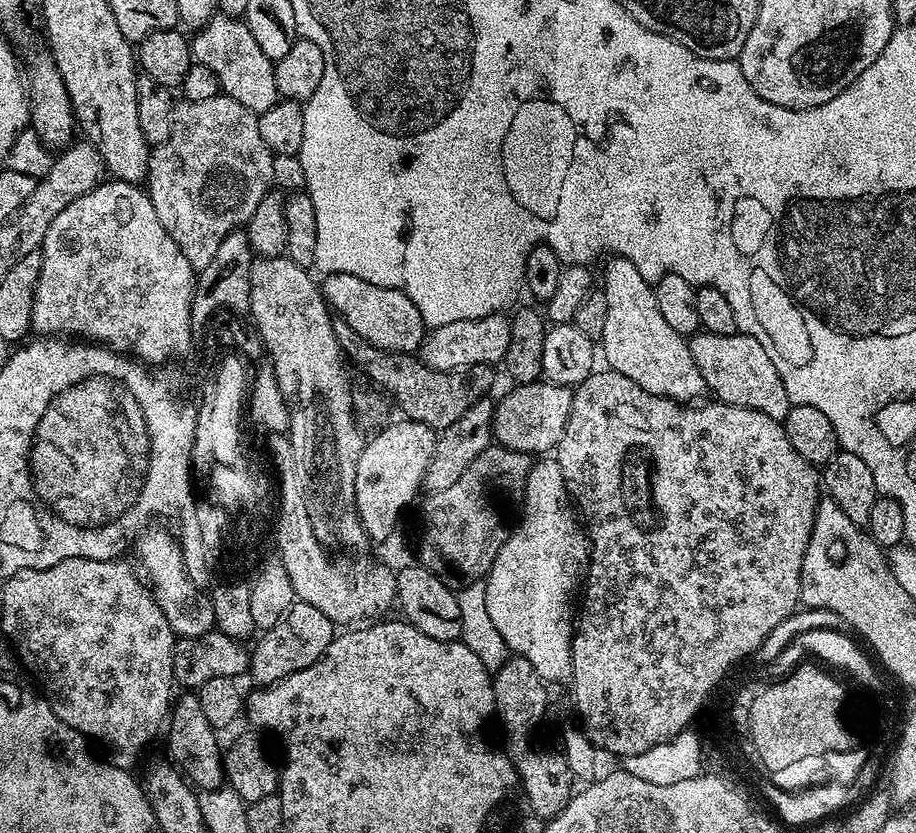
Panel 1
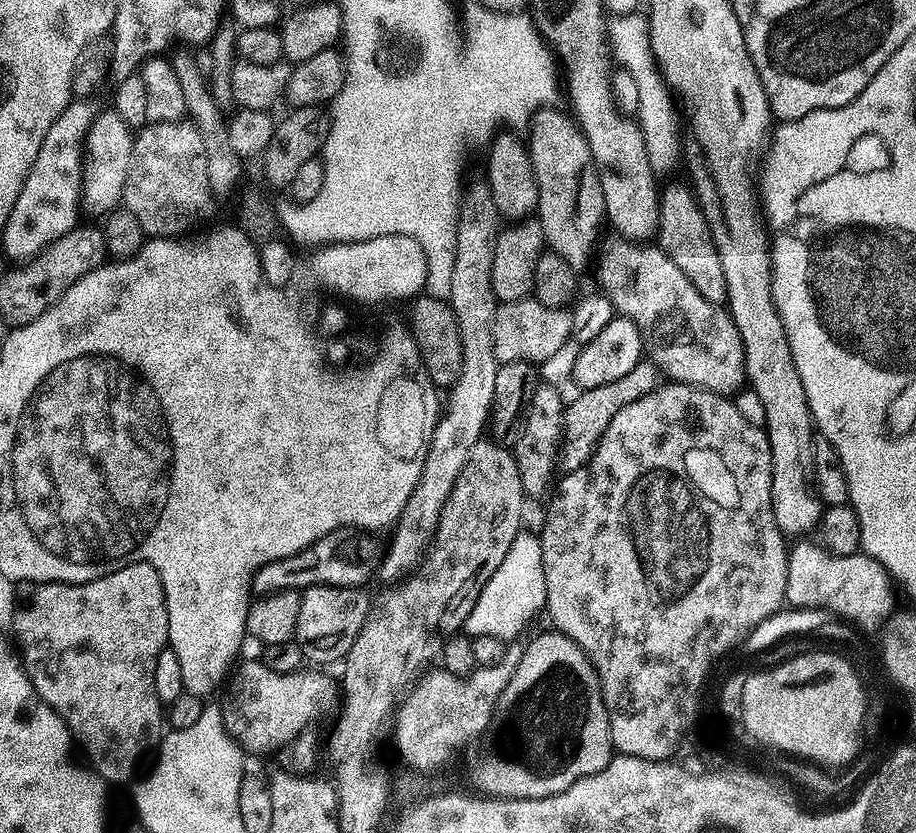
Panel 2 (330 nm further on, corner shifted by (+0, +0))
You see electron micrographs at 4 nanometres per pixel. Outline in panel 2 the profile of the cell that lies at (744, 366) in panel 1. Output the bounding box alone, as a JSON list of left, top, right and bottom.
[599,238,746,397]

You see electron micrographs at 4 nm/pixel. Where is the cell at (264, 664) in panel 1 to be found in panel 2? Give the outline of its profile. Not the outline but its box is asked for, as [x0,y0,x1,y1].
[295,584,370,662]

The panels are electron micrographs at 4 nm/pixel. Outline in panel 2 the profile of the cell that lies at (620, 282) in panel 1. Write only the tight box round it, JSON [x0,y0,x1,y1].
[527,106,605,270]

